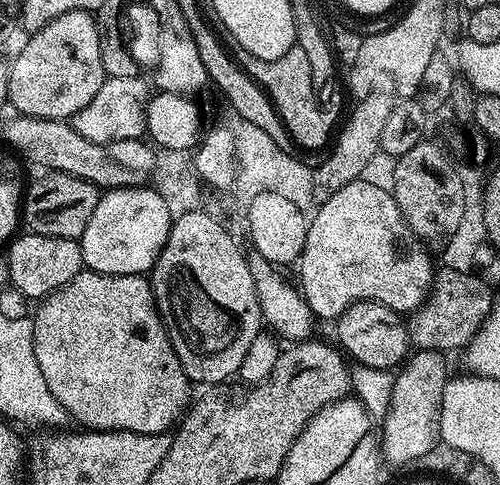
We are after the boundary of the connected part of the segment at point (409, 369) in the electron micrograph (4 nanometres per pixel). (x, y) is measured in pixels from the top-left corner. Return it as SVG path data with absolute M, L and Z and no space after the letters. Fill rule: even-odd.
M416 348L403 362L401 368L395 373L392 398L389 400L387 416L381 424L384 437L381 437L381 453L395 465L407 465L418 462L421 455L428 453L434 445L440 444L439 435L439 412L441 411L441 399L443 398L443 386L448 380L448 359L442 352L437 350L425 350Z

